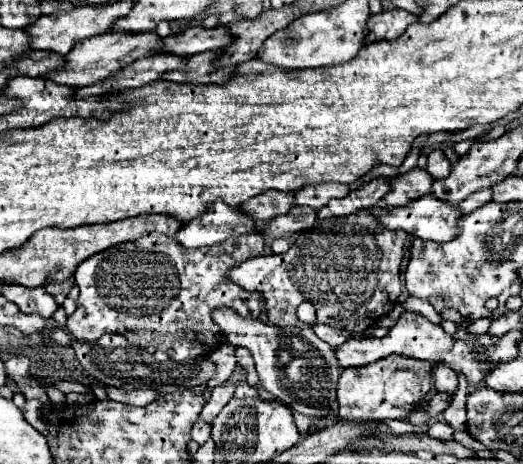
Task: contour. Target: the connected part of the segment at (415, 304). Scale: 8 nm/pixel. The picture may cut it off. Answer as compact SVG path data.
M408 297L408 301L406 303L402 303L402 307L406 309L406 311L414 311L414 313L420 313L420 315L424 315L426 319L430 319L432 323L436 323L436 325L440 325L442 323L442 317L440 317L440 313L428 303L428 301L422 301L422 299L414 299L414 297Z

